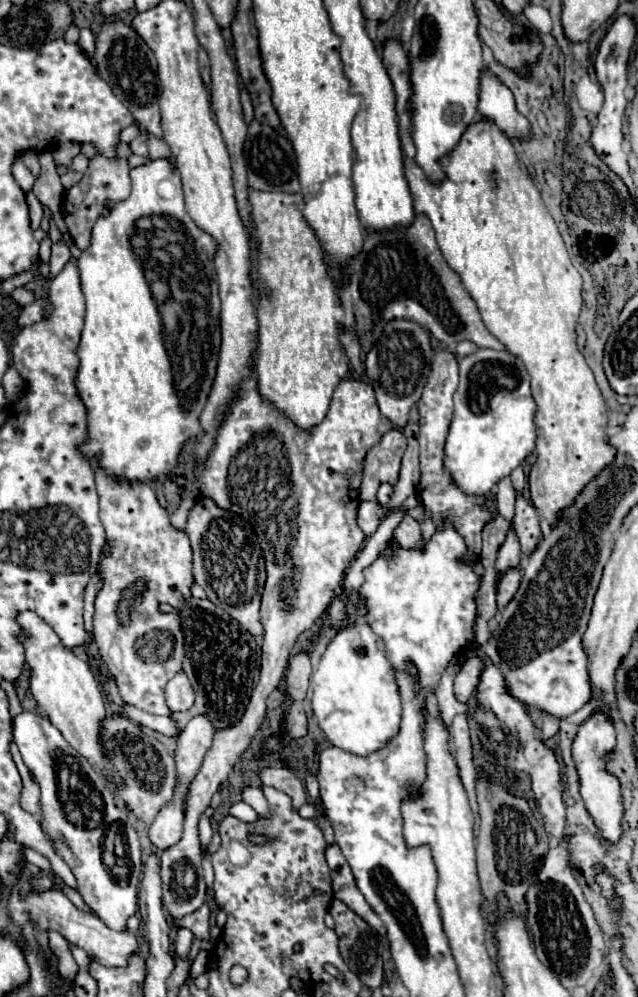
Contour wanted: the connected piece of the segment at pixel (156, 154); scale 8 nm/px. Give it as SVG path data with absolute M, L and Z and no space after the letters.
M147 134L149 136L149 158L151 160L159 160L159 158L165 158L165 160L169 160L171 164L173 164L173 154L171 154L171 150L169 150L169 146L165 144L165 140L157 140L155 136L151 136L151 134Z

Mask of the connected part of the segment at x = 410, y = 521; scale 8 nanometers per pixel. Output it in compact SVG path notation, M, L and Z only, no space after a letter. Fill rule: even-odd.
M411 516L403 518L399 528L393 532L393 540L401 548L417 548L417 550L425 548L425 542L421 540L421 532L419 532L419 522Z

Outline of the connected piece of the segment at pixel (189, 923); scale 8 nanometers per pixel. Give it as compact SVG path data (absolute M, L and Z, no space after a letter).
M203 904L197 912L191 912L189 916L185 916L183 920L175 920L175 928L177 926L185 926L189 928L197 938L203 938L203 940L211 940L209 936L209 926L211 926L211 908L209 904Z

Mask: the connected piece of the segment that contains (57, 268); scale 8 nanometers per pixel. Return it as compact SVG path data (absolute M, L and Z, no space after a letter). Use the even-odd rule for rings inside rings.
M53 244L53 254L51 254L51 276L57 276L61 272L61 268L65 268L65 264L71 260L71 252L65 244Z

